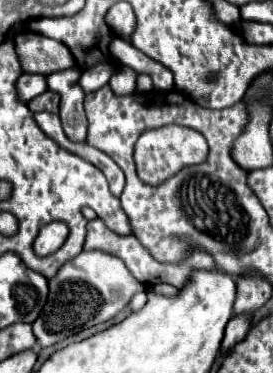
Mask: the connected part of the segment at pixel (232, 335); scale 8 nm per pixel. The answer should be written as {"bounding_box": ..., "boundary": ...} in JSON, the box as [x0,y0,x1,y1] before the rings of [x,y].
{"bounding_box":[221,317,253,353],"boundary":[[[233,317],[227,323],[225,339],[223,339],[223,345],[221,345],[221,353],[225,353],[229,347],[233,347],[235,343],[239,343],[239,341],[245,339],[245,335],[249,331],[249,325],[251,325],[251,319],[253,317]]]}

